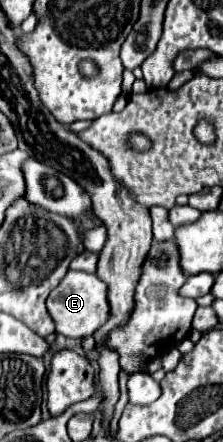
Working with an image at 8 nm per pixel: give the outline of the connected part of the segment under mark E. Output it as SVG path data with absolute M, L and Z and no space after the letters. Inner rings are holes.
M69 271L59 287L55 287L47 297L49 315L55 321L55 331L65 337L87 337L93 335L105 321L109 313L107 303L107 287L97 275L89 275L83 271Z

